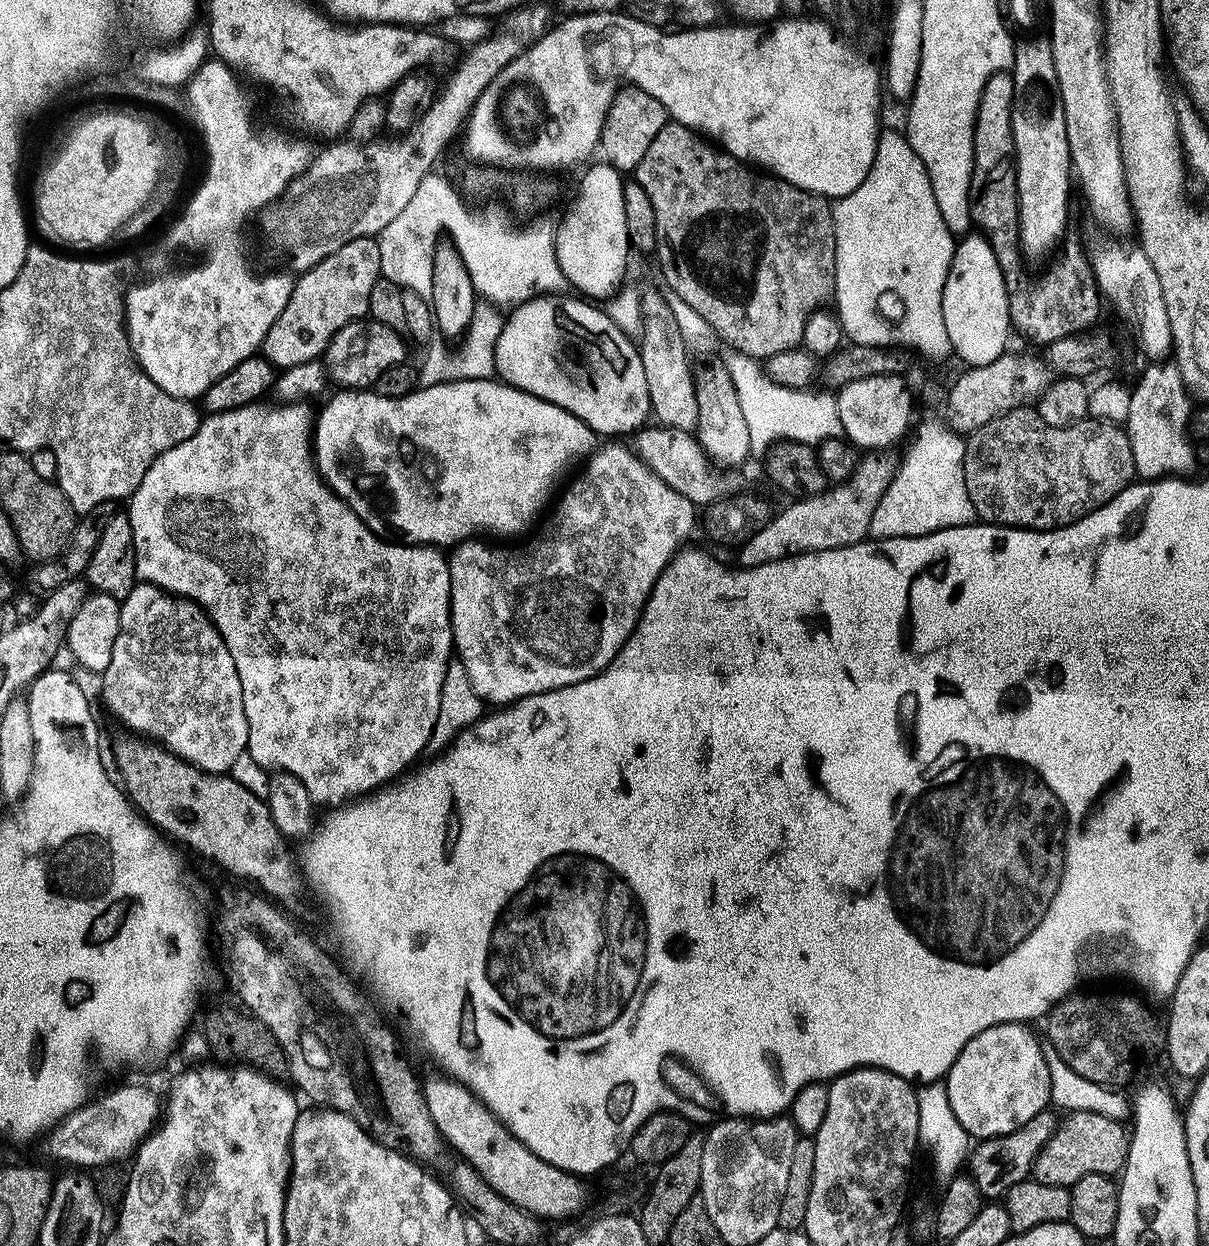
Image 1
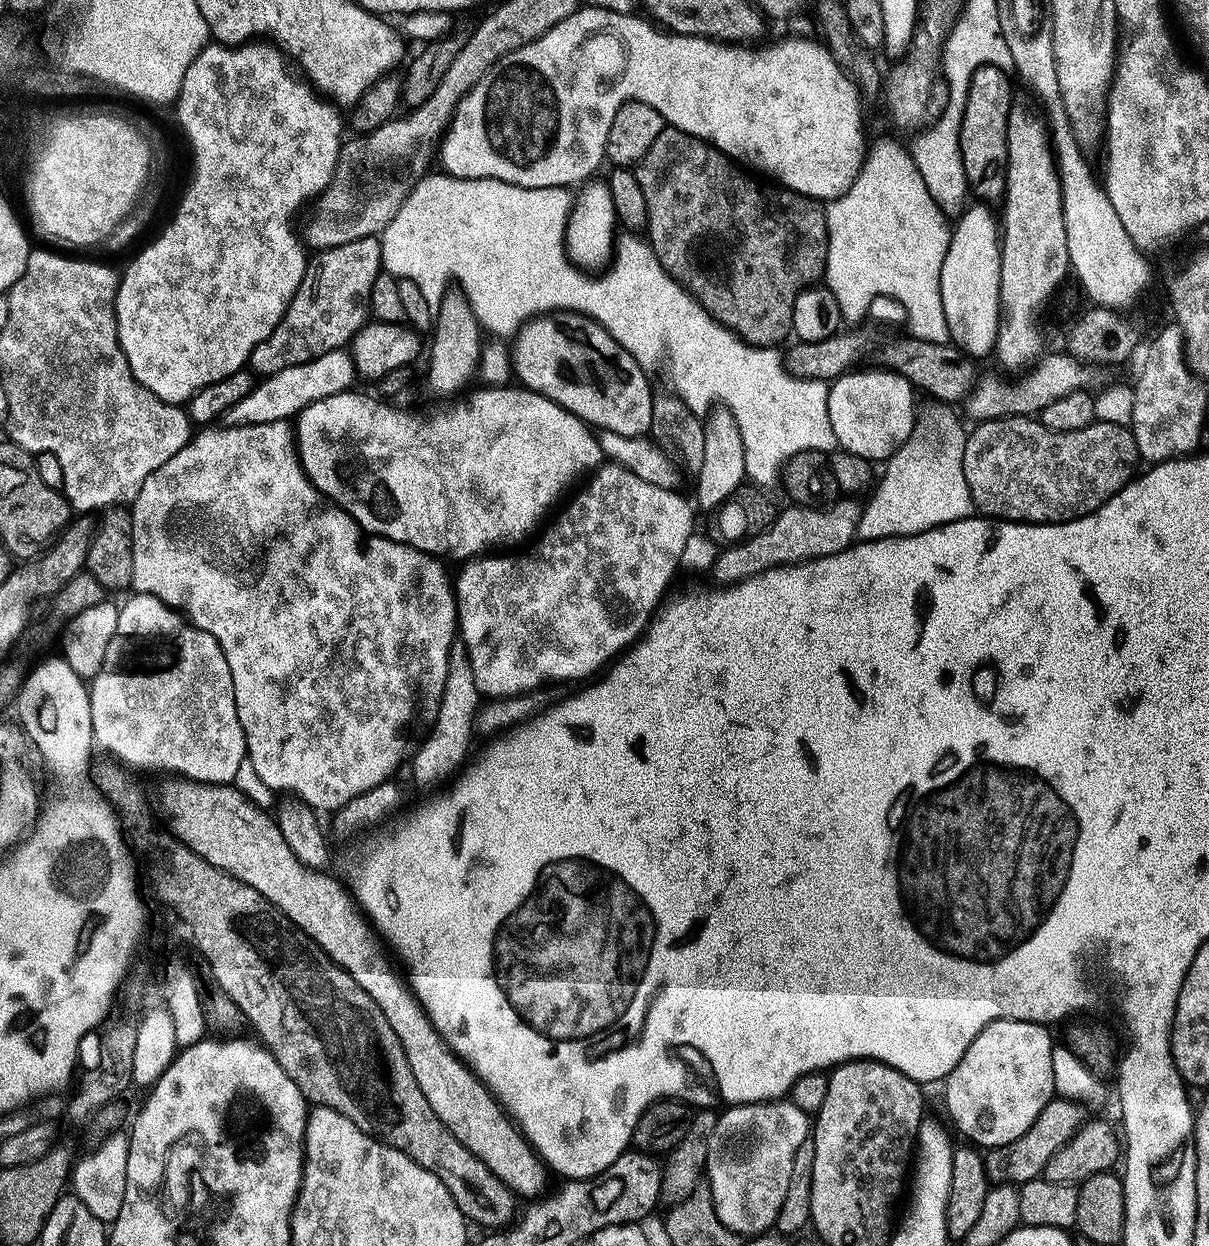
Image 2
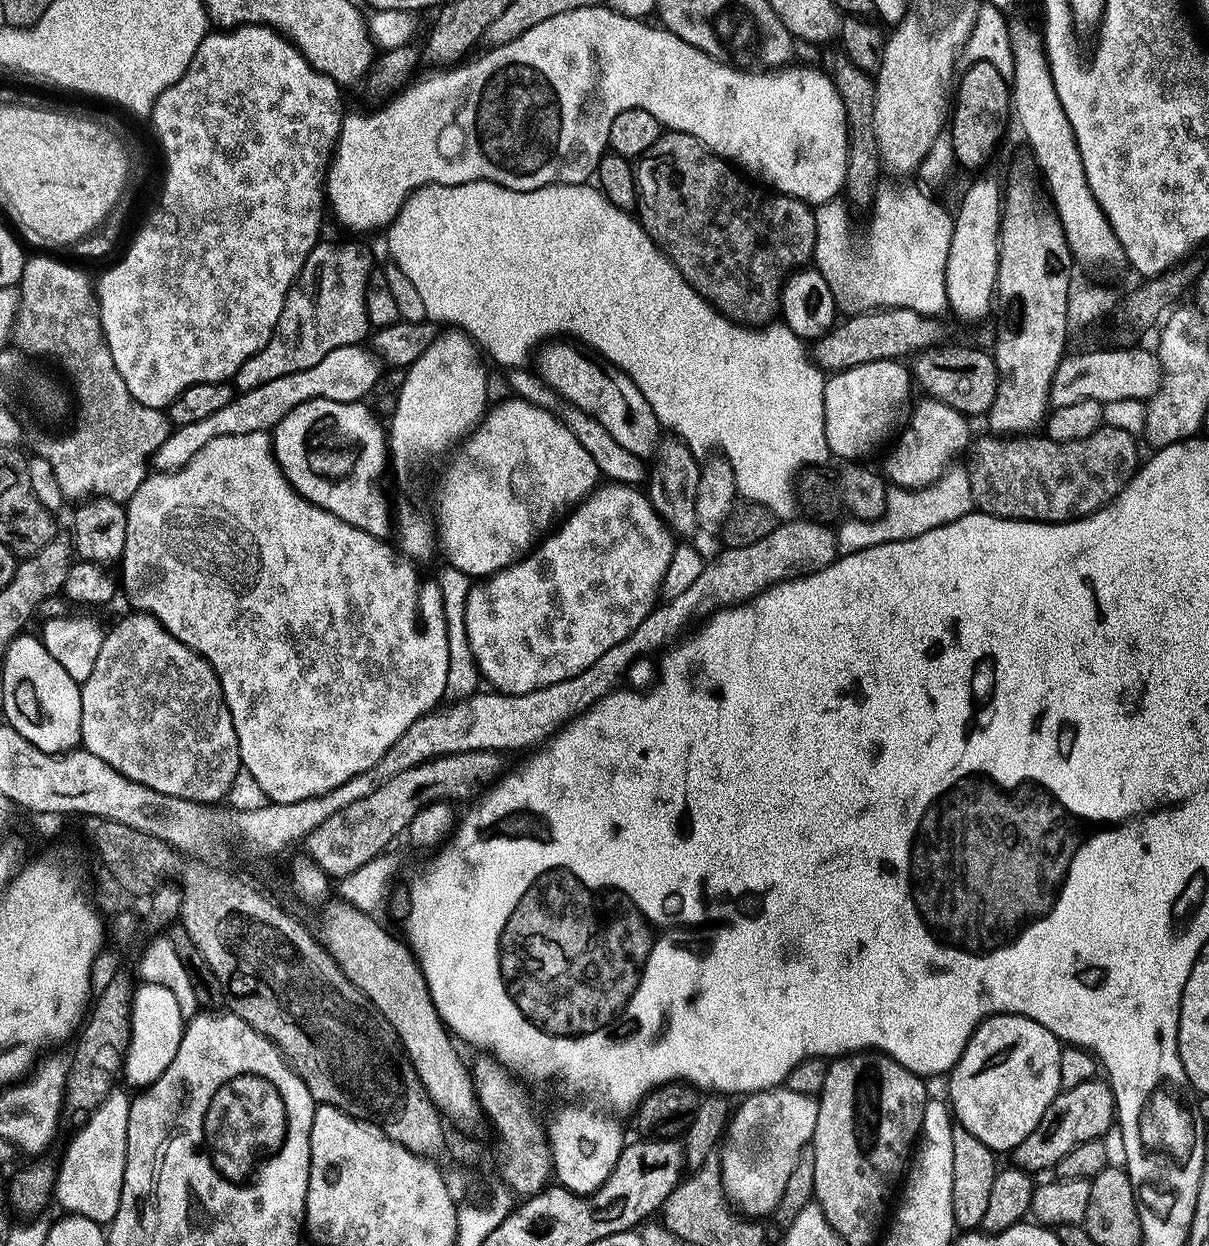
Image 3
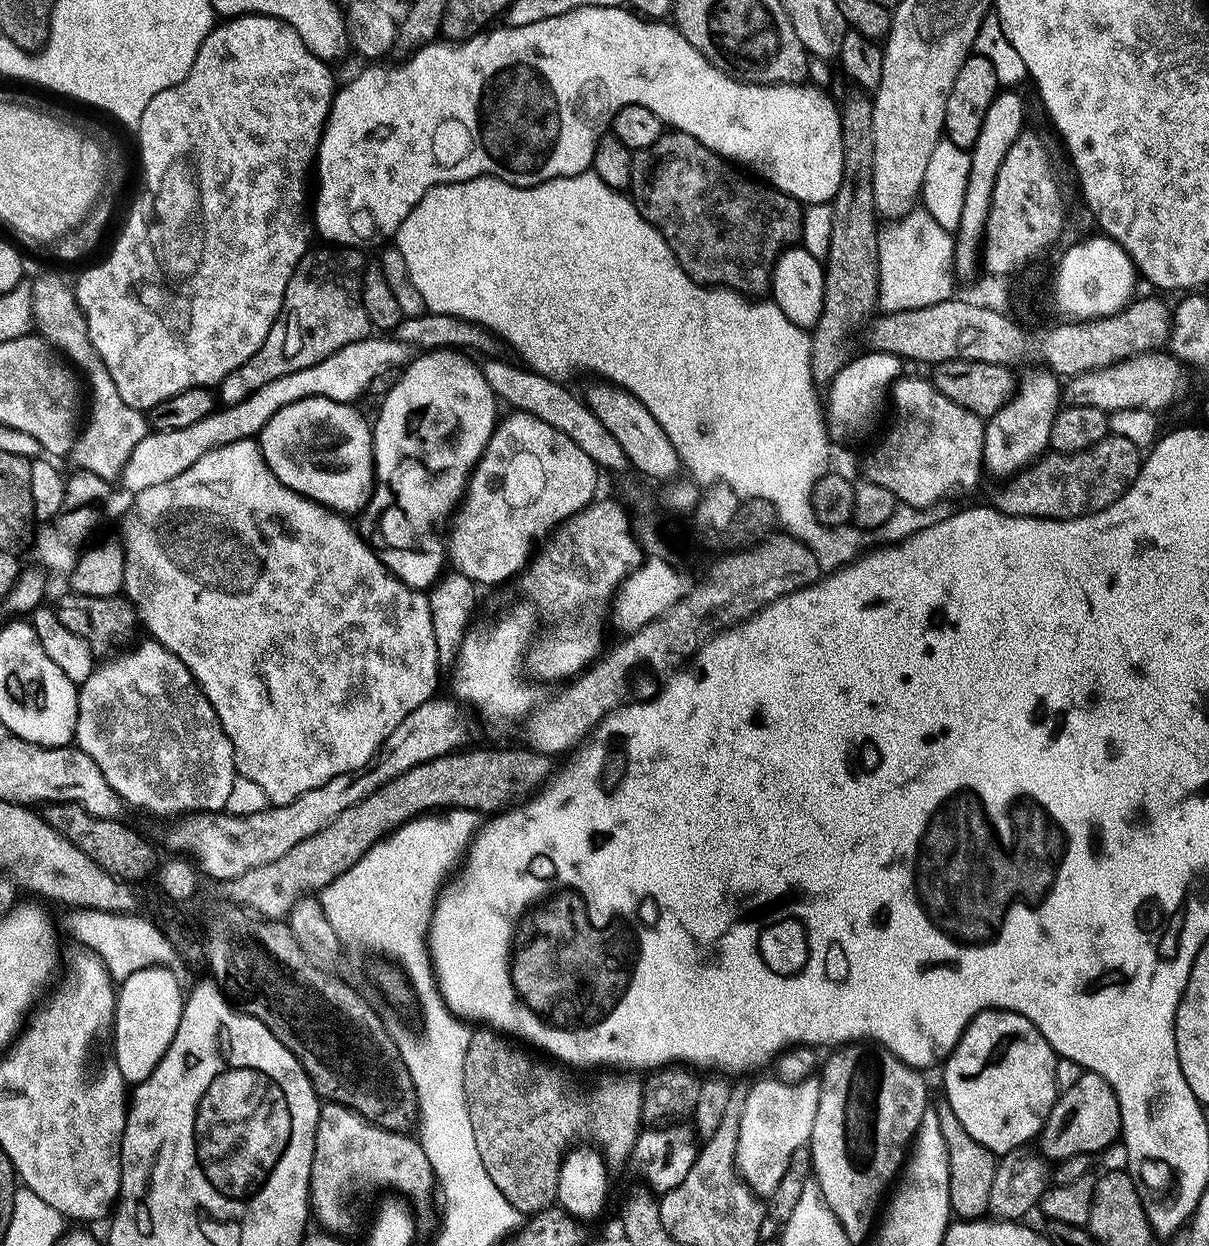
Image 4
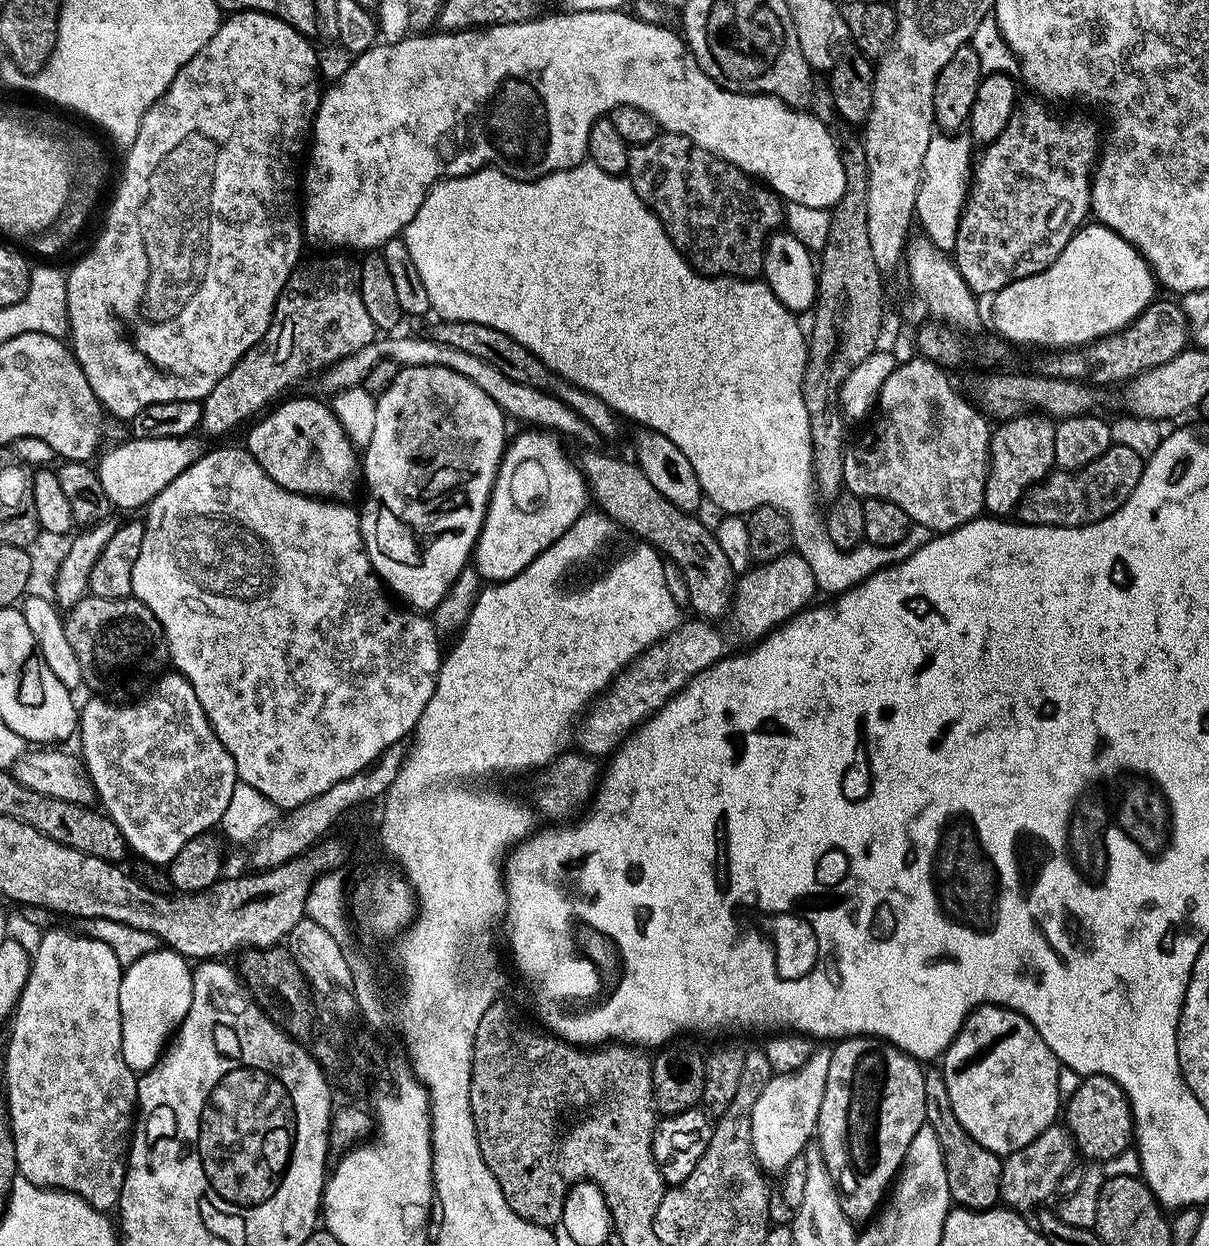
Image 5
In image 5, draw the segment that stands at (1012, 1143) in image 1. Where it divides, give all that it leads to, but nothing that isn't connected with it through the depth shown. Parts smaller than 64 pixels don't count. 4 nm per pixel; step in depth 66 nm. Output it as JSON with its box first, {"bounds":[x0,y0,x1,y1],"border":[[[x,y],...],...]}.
{"bounds":[1062,1076,1134,1162],"border":[[[1085,1076],[1081,1079],[1078,1090],[1067,1097],[1066,1107],[1062,1112],[1062,1120],[1073,1140],[1081,1157],[1089,1156],[1087,1159],[1092,1162],[1105,1162],[1112,1160],[1115,1156],[1123,1154],[1127,1148],[1131,1149],[1134,1144],[1134,1121],[1132,1118],[1132,1107],[1128,1105],[1126,1094],[1118,1082],[1114,1082],[1109,1076]]]}

